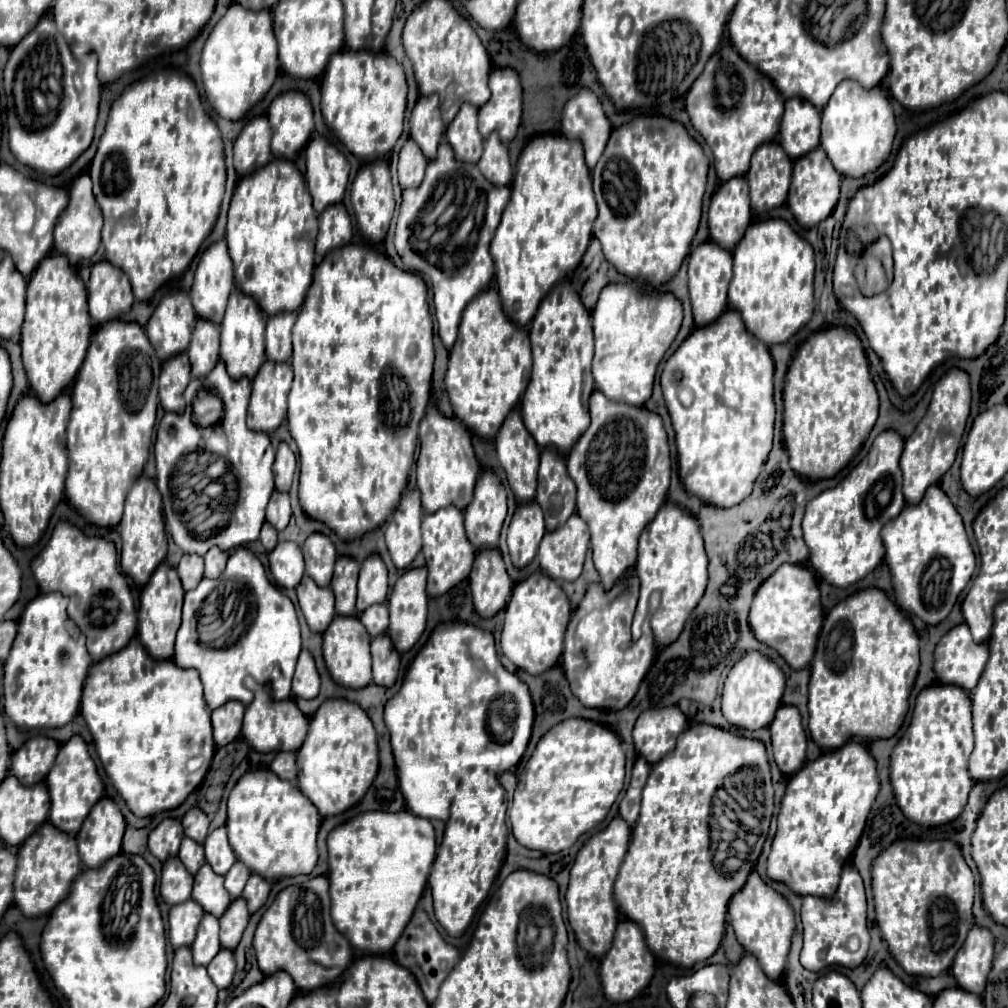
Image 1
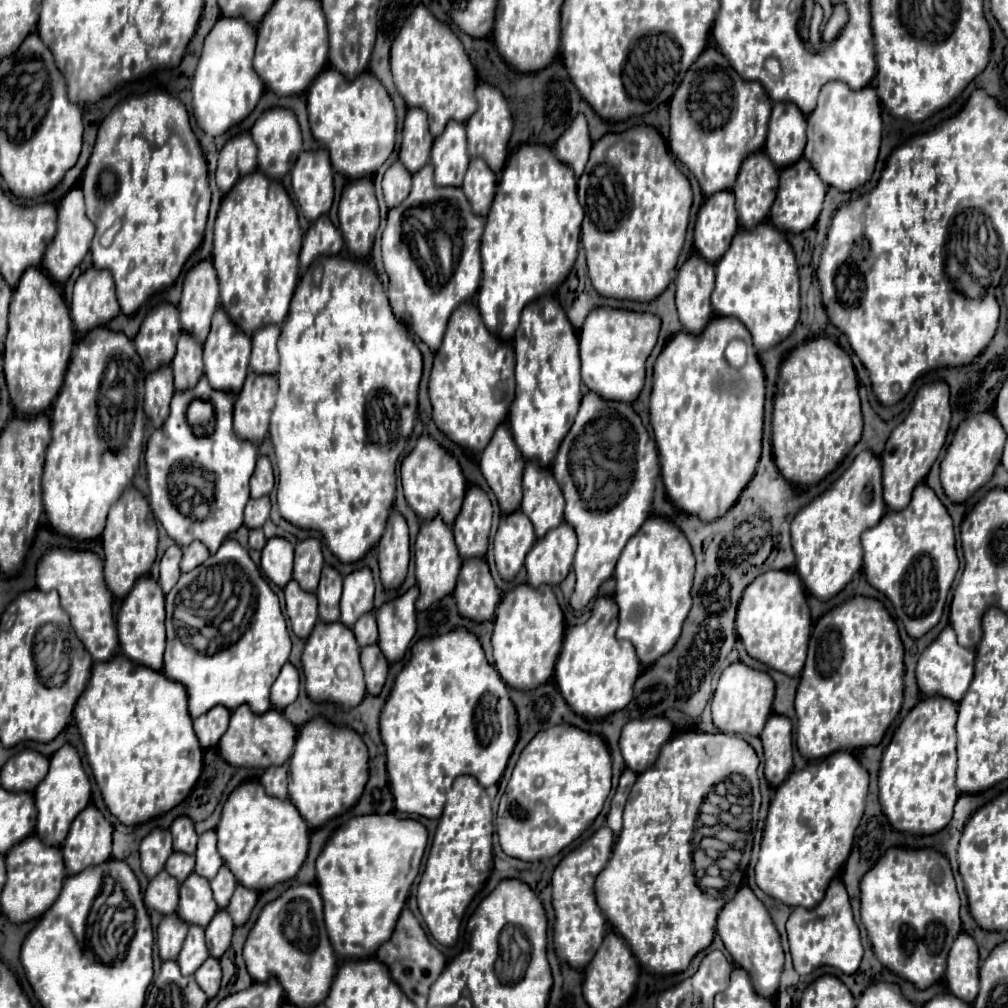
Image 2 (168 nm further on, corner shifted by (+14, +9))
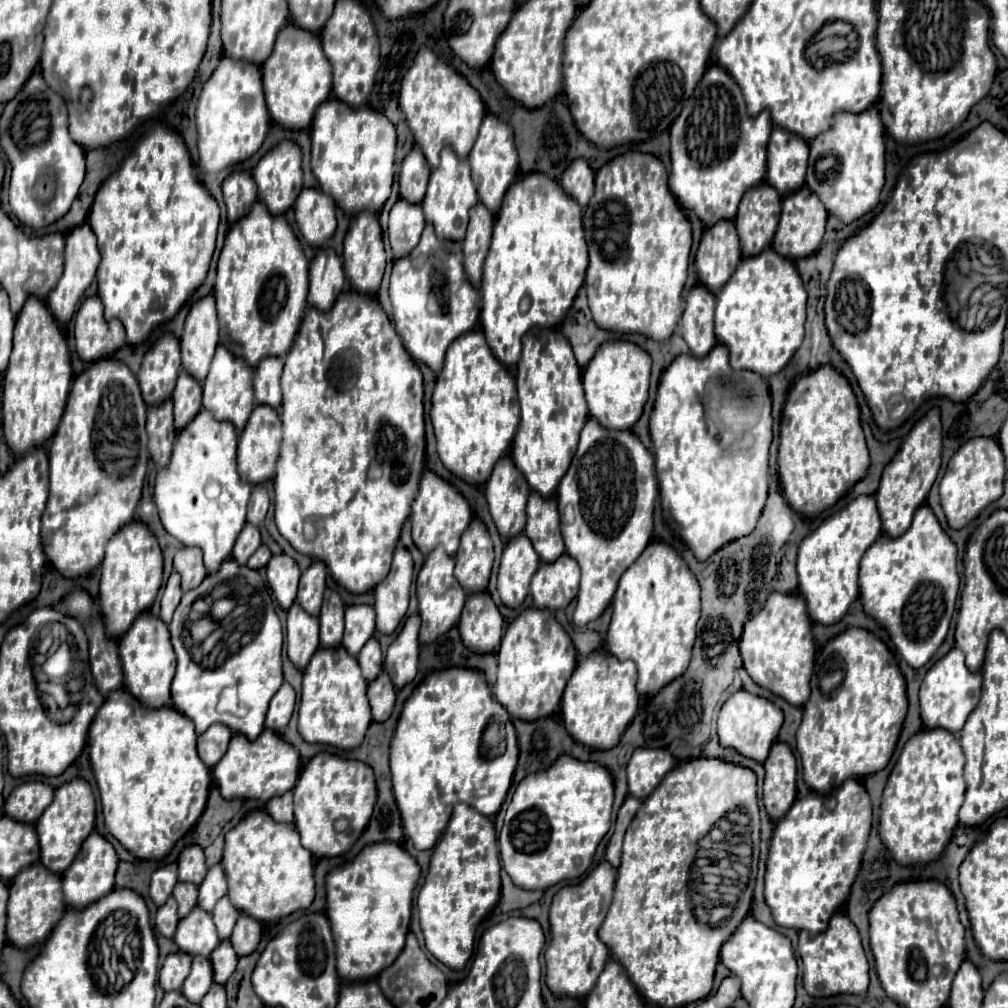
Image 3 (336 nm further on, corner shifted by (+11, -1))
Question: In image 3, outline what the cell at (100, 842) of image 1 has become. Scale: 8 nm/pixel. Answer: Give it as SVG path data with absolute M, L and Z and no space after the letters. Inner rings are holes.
M93 832L81 846L79 856L75 862L63 872L63 898L65 904L73 910L83 910L85 906L97 902L99 898L107 896L115 888L115 872L117 872L119 858L115 854L115 848L97 832Z

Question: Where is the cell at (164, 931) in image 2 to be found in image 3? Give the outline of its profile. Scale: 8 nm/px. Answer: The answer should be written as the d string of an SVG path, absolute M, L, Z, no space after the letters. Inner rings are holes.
M171 954L167 956L161 972L159 972L159 986L163 992L181 990L185 978L191 972L191 956L189 954Z

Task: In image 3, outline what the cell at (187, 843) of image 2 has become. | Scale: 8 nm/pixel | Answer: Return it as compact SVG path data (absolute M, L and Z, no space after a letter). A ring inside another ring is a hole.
M187 846L179 856L179 880L199 886L205 880L205 874L207 864L203 850L199 846Z

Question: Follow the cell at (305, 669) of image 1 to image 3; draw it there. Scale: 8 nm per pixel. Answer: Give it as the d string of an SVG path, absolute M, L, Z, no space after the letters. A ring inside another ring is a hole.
M283 682L281 688L277 690L277 694L273 696L271 704L269 704L269 712L265 718L265 728L273 730L273 732L283 732L283 728L289 724L291 714L295 708L295 690L291 688L291 684Z

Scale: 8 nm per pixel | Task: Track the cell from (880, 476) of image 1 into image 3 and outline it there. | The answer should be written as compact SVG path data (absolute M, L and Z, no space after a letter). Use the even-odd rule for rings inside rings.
M859 496L847 508L827 518L815 532L811 532L799 546L797 574L799 574L799 594L803 594L807 612L813 622L831 626L839 622L849 604L859 594L857 574L859 560L865 550L881 536L879 512L873 496Z

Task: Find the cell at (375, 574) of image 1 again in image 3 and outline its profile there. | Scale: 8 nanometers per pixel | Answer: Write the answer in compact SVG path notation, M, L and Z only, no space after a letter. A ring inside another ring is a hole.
M359 604L359 606L349 606L345 610L345 634L343 634L343 648L351 654L357 656L365 642L373 636L375 632L375 612L371 606Z

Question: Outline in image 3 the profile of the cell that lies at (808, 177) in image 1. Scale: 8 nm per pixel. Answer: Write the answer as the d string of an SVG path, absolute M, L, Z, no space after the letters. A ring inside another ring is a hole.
M803 186L803 190L797 190L795 194L787 194L783 200L783 212L781 212L781 220L777 226L777 234L773 238L771 248L789 260L797 260L797 258L805 258L817 252L823 234L825 234L825 222L827 222L827 210L823 206L823 202L819 202L819 198L815 198L815 194L811 194L811 190L807 190L807 186Z

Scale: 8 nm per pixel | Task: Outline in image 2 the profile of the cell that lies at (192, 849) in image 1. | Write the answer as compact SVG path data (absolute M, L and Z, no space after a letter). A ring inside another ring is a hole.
M172 852L166 862L166 868L168 868L168 872L172 872L172 876L176 876L180 882L184 882L184 878L194 870L194 856L184 854L184 852Z

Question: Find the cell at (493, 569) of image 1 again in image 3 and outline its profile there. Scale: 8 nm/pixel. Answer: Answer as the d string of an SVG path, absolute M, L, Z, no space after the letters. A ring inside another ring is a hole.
M479 594L479 598L469 596L457 628L469 650L491 654L499 648L503 636L503 616L489 594Z

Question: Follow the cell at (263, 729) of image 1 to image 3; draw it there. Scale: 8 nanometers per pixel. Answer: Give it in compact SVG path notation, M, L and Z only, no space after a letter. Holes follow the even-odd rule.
M263 730L255 742L247 742L243 734L235 734L231 738L231 746L227 754L213 768L213 776L225 800L249 798L249 800L267 802L273 796L293 790L299 778L299 770L301 770L299 752L291 744L287 744L279 734L271 730Z

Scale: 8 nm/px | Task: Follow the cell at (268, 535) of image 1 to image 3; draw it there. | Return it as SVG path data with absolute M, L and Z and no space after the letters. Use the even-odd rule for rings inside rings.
M259 546L259 550L249 558L247 566L249 566L251 570L261 570L261 568L265 568L265 566L267 566L269 558L271 558L269 548L267 548L267 546Z

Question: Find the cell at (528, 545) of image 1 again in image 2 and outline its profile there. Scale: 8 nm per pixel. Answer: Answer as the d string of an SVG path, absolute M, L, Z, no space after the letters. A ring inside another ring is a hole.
M522 510L506 514L494 536L494 558L504 580L512 580L536 540L532 522Z

